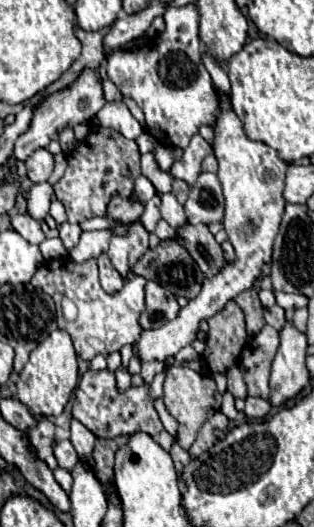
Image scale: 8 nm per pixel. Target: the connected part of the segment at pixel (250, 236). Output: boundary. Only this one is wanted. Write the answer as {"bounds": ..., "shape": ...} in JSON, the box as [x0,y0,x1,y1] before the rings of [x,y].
{"bounds":[133,94,287,360],"shape":[[[219,94],[219,104],[221,104],[221,116],[217,118],[217,126],[215,126],[213,152],[219,162],[217,176],[221,180],[223,196],[225,196],[223,224],[229,242],[235,248],[235,260],[227,262],[215,276],[205,278],[201,292],[195,298],[191,298],[185,308],[179,310],[175,320],[169,320],[161,328],[141,332],[139,342],[133,346],[133,352],[139,354],[141,360],[167,360],[175,356],[179,348],[189,346],[197,338],[197,332],[201,330],[201,322],[213,318],[225,308],[229,300],[249,290],[253,282],[259,276],[263,276],[263,266],[271,262],[273,240],[277,236],[285,210],[283,186],[285,186],[287,164],[267,144],[253,142],[245,136],[243,126],[237,114],[233,112],[227,96]]]}

